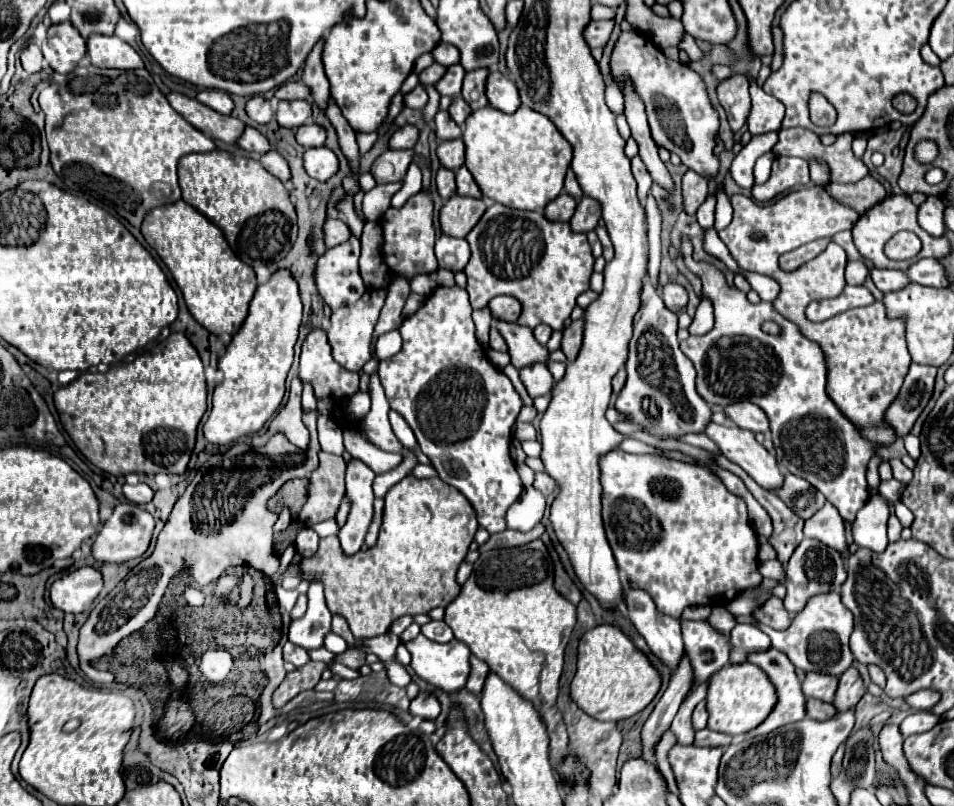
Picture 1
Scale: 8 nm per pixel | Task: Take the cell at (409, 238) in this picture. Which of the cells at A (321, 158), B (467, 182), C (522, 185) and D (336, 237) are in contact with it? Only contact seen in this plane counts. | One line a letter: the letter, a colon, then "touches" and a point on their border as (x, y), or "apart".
A: apart
B: apart
C: apart
D: apart

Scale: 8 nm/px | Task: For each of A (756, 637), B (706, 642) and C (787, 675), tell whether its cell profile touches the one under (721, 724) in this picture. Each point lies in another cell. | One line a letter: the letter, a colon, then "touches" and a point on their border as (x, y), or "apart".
A: touches (738, 663)
B: touches (719, 670)
C: touches (773, 687)

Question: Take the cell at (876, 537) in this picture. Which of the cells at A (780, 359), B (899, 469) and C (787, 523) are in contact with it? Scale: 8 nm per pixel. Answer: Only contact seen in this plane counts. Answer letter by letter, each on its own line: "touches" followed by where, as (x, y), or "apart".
A: touches (861, 508)
B: apart
C: apart

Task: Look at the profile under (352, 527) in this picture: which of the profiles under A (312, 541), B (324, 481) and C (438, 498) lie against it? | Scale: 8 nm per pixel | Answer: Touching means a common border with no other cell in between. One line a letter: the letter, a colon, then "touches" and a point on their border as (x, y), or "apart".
A: apart
B: touches (344, 479)
C: touches (343, 550)

